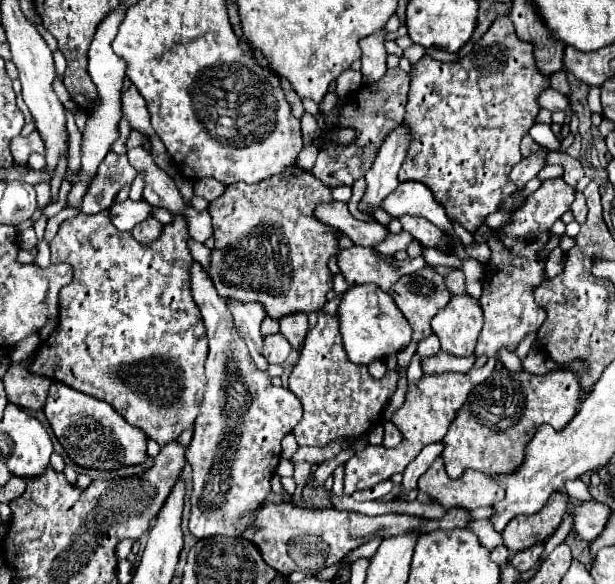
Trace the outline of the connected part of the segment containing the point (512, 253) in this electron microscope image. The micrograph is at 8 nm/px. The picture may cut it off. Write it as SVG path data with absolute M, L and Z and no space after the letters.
M563 177L543 181L541 187L527 197L527 203L511 213L511 221L507 225L491 229L491 237L487 239L491 259L485 267L483 295L479 299L485 313L485 325L475 347L475 357L485 355L489 359L497 359L501 349L515 351L527 335L537 333L541 323L545 323L545 311L531 299L531 287L547 281L547 259L541 259L539 251L549 243L549 229L571 209L573 199L575 189L569 187Z

